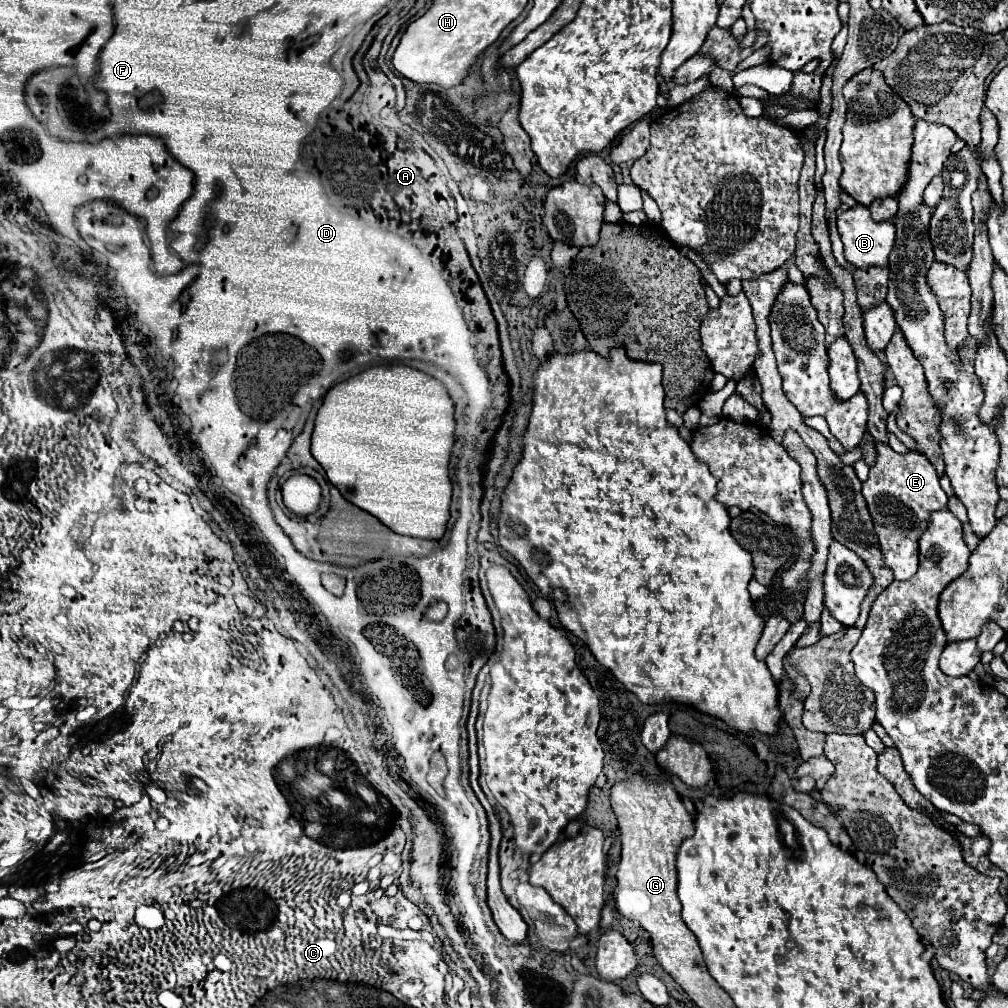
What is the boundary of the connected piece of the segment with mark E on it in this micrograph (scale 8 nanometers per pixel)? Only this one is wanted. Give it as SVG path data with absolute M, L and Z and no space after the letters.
M878 442L876 462L870 468L868 480L862 484L862 494L868 502L884 564L894 572L896 580L912 578L918 570L918 540L928 528L930 514L944 510L948 502L946 492L940 488L936 468L922 452L898 454L888 442Z

